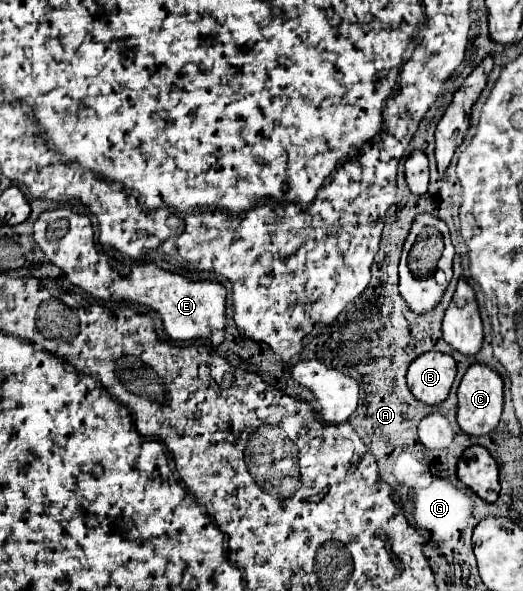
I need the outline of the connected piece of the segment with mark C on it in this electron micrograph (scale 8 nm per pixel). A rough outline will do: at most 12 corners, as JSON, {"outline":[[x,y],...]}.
{"outline":[[483,363],[459,385],[459,427],[489,435],[503,411],[503,379]]}

